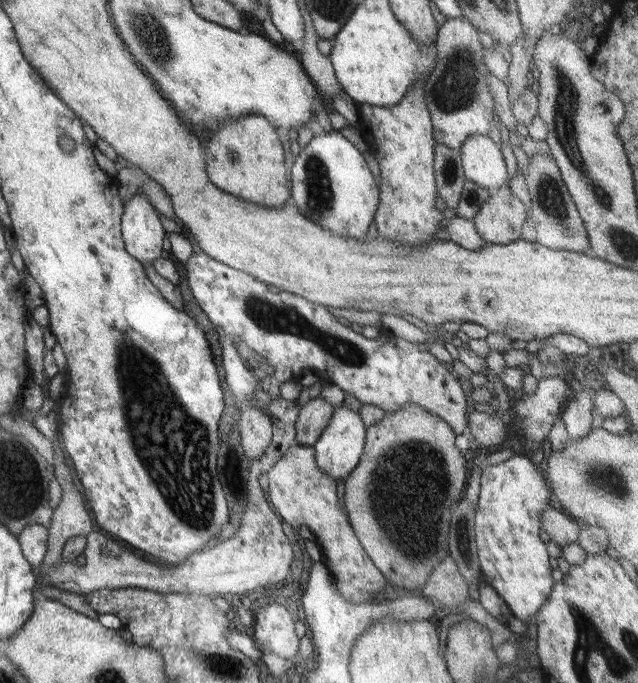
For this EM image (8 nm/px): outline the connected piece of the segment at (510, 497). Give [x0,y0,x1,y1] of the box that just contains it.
[475,454,556,622]

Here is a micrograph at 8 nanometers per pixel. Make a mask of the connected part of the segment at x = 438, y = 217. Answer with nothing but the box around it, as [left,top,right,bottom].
[359,76,446,247]

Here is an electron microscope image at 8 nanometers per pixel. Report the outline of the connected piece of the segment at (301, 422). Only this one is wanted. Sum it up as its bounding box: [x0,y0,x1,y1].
[296,397,335,447]

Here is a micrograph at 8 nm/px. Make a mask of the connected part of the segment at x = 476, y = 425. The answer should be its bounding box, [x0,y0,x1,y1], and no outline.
[467,412,506,447]

